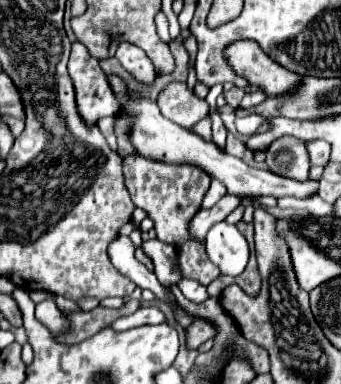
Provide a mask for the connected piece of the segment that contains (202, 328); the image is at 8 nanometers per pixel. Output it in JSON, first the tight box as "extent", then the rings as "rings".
{"extent":[186,319,214,349],"rings":[[[194,319],[192,325],[186,329],[186,347],[188,349],[198,349],[206,339],[212,339],[214,335],[214,325],[204,321],[204,319]]]}

